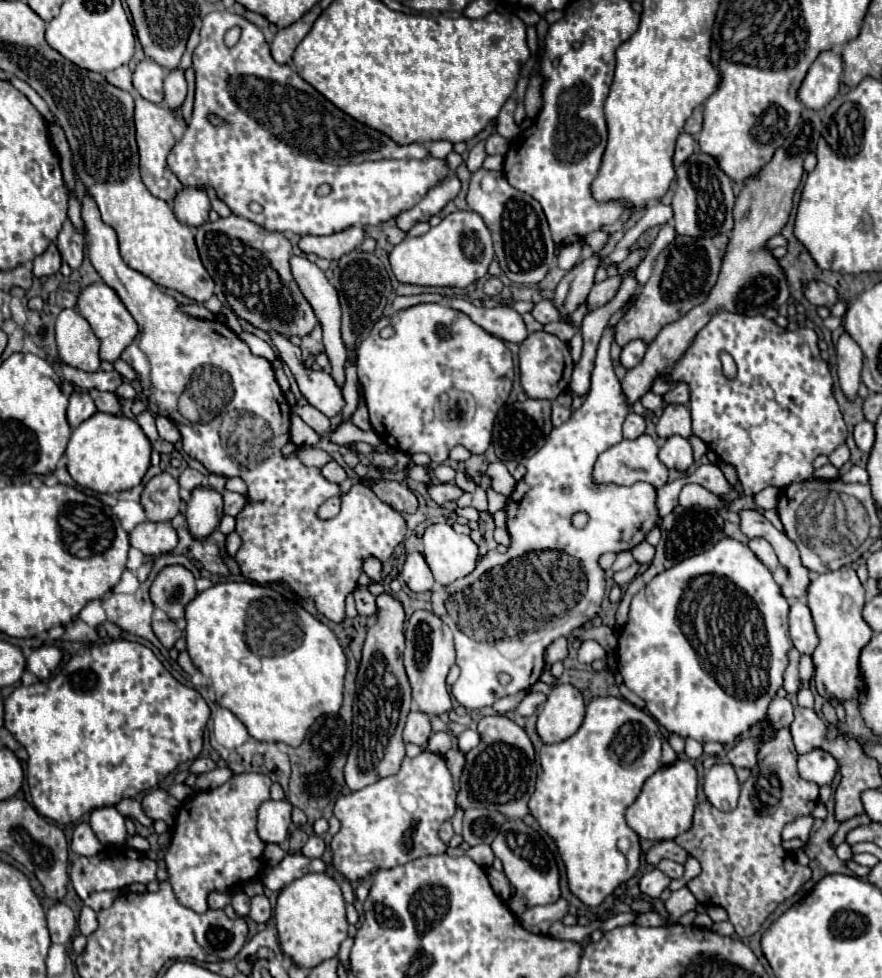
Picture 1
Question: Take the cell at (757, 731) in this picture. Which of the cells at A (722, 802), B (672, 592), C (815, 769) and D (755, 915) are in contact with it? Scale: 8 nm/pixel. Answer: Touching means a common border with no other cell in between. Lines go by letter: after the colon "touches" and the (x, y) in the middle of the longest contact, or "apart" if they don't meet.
A: touches (731, 764)
B: touches (746, 733)
C: apart
D: touches (757, 749)

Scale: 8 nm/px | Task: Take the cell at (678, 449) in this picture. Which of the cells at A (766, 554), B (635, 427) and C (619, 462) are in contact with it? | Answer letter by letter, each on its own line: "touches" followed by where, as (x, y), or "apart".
A: apart
B: apart
C: touches (658, 457)

